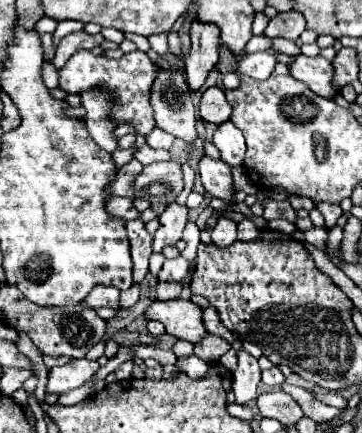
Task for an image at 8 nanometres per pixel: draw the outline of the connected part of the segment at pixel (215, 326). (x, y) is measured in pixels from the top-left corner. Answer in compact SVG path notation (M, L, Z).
M206 307L206 309L204 309L204 327L208 329L208 333L222 337L222 339L228 341L230 345L236 341L236 335L232 335L226 327L222 327L222 321L220 321L218 313L214 311L214 307Z

